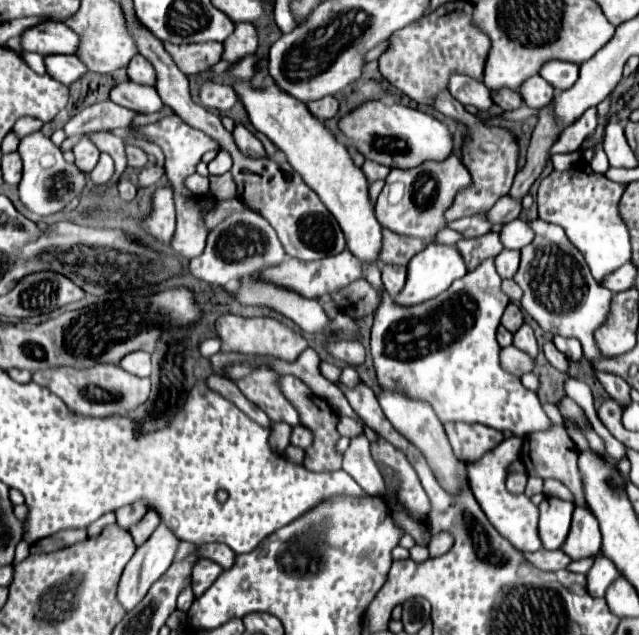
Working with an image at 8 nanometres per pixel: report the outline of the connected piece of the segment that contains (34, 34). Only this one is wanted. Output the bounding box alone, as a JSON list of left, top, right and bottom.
[20,22,80,56]

